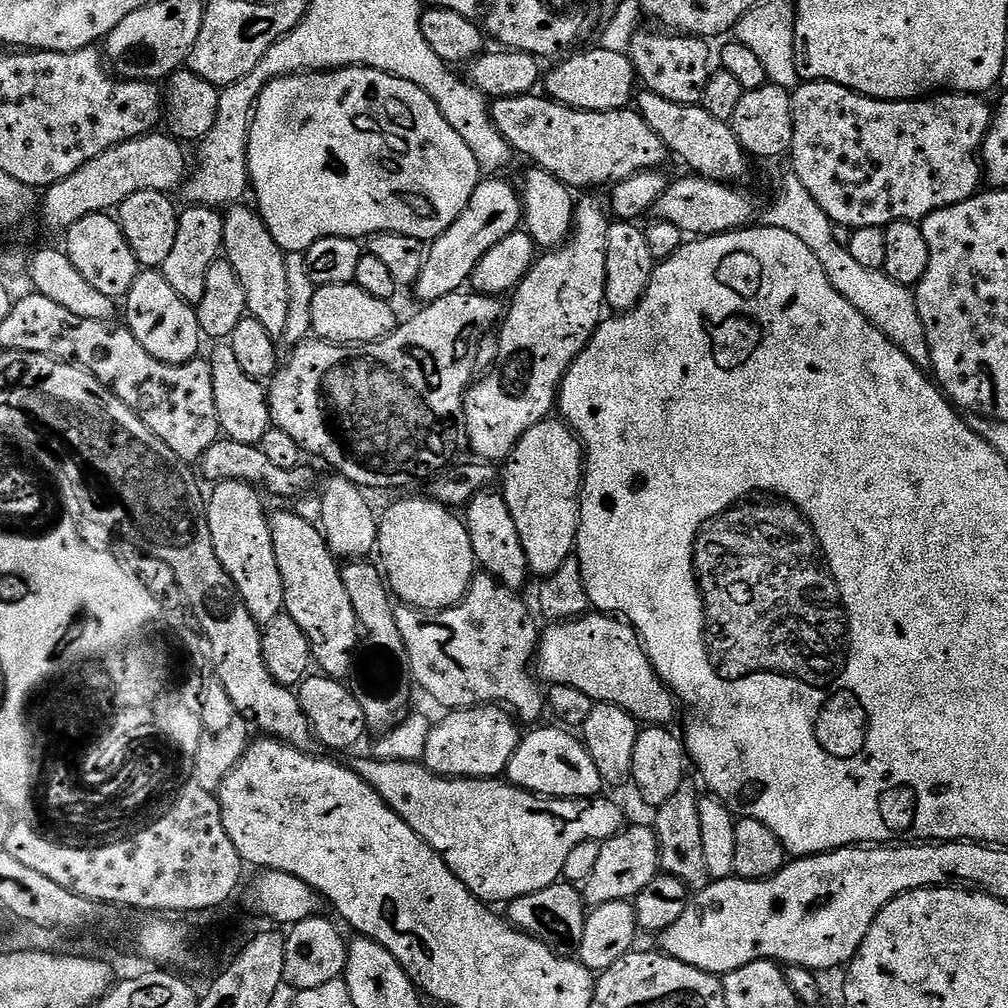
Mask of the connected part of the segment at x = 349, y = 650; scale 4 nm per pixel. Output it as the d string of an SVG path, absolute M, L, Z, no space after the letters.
M294 510L276 513L273 511L270 516L270 523L274 558L278 562L278 574L282 574L284 612L290 618L294 618L294 622L298 622L302 634L306 634L306 638L310 642L315 667L323 675L343 681L353 671L353 669L351 670L352 655L356 652L356 643L358 645L361 643L362 629L354 614L354 605L350 602L350 594L346 594L346 586L342 586L340 564L337 557L332 555L332 551L328 548L324 534L319 527L313 521L302 518Z

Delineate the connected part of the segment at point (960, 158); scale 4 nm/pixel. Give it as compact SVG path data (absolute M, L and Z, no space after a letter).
M809 80L801 83L800 87L792 92L792 159L791 171L810 190L810 198L826 210L826 214L832 219L833 224L841 229L855 230L858 228L887 228L889 224L899 220L911 220L913 222L923 221L925 216L936 212L939 208L949 208L963 200L969 200L971 196L977 195L982 184L982 164L978 159L984 143L984 135L992 127L993 105L987 104L985 97L980 94L965 94L953 92L951 94L932 94L927 98L918 100L875 100L869 96L860 96L851 92L846 86L835 84L829 80Z

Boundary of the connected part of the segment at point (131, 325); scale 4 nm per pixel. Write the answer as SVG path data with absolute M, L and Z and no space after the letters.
M141 271L140 275L134 278L128 295L123 301L122 312L123 315L124 312L128 315L128 321L126 321L128 331L134 334L134 338L142 346L142 350L146 350L146 354L158 358L158 362L185 364L201 355L200 340L202 341L202 333L200 331L200 323L196 317L195 307L187 304L182 298L178 298L177 292L170 287L170 282L166 282L163 271Z

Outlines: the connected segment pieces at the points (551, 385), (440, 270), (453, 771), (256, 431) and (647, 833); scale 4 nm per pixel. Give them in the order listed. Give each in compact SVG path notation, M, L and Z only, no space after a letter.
M584 194L584 196L575 201L575 225L571 231L571 235L564 241L563 245L545 251L543 255L537 259L532 265L532 269L526 274L526 278L522 278L520 285L511 293L510 301L512 305L507 305L506 315L503 317L502 323L498 328L498 358L491 372L481 375L479 379L473 383L468 392L464 396L464 425L468 431L467 447L473 448L477 452L479 459L484 462L507 461L508 456L514 450L514 446L522 438L522 434L526 434L526 430L530 430L530 426L534 426L538 422L549 419L553 415L554 409L558 404L558 393L560 391L560 383L564 380L564 376L568 373L568 367L576 361L578 354L582 354L582 350L590 342L590 338L600 327L606 316L606 305L604 295L606 294L606 238L608 237L608 225L610 223L610 212L598 197L592 196L596 194Z
M502 178L483 179L479 186L475 188L474 194L470 196L470 202L466 204L465 210L451 223L450 227L431 241L424 257L424 265L418 274L414 285L414 293L420 302L431 302L438 298L446 298L451 292L461 291L471 281L474 274L474 266L490 250L490 246L498 246L502 238L506 238L510 233L517 231L522 222L521 195L512 185L500 180Z
M482 704L478 708L458 708L444 714L433 723L426 738L426 754L422 761L425 768L439 776L453 776L455 780L490 780L507 773L508 763L522 739L521 725L509 709L494 704Z
M220 342L215 347L212 356L210 355L210 363L214 382L214 406L218 410L221 433L234 442L246 442L258 446L262 442L262 434L266 434L272 422L265 385L243 372L231 343Z
M625 827L617 836L612 836L601 843L598 863L595 864L590 878L582 886L584 903L595 906L615 900L635 901L636 895L646 890L646 886L654 882L660 871L660 847L655 831L651 827Z

